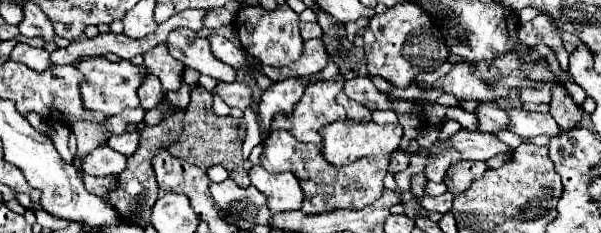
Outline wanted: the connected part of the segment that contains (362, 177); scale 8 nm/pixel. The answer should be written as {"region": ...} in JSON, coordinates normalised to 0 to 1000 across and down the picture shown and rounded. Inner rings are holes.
{"region":[[[453,562],[436,605],[436,717],[443,734],[486,734],[499,777],[506,820],[506,888],[509,923],[532,923],[559,897],[602,897],[626,854],[636,845],[639,760],[646,742],[646,665],[609,665],[609,682],[596,682],[596,700],[582,700],[582,717],[549,717],[542,682],[536,682],[536,622],[509,622],[493,605],[479,562]],[[606,794],[606,820],[599,820]]]}

